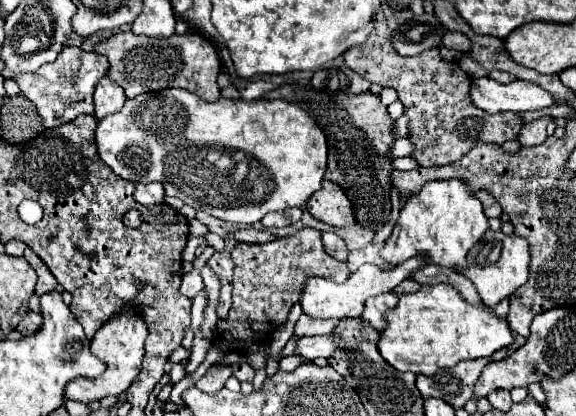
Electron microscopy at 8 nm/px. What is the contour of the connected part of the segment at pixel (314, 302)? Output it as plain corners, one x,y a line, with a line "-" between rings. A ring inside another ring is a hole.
421,256
407,260
405,264
399,264
395,268
391,268
389,272
373,266
373,264
363,264
357,272
353,272
343,284
325,280
325,278
307,278
305,284
301,286
301,296
299,296
299,304
303,314
311,316
311,318
319,318
319,320
329,320
329,318
357,318
361,316
361,308
365,304
365,300
369,296
379,296
385,292
393,292
393,288
403,282
409,272
413,272
413,268
425,266
425,260
421,260

